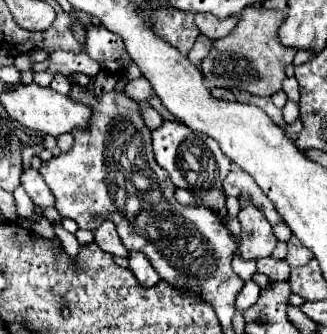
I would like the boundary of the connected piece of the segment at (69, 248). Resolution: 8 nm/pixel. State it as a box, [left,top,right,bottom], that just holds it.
[54,224,80,266]

